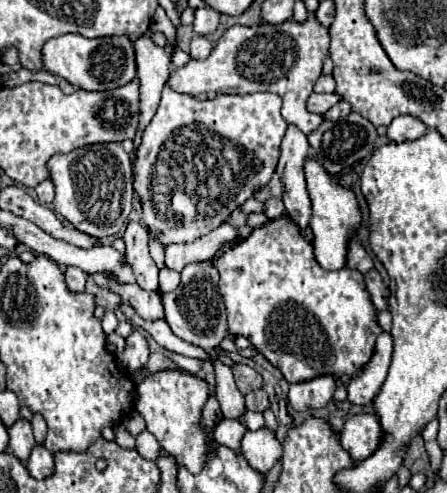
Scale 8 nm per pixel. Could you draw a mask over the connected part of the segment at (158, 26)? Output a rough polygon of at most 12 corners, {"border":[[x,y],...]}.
{"border":[[158,8],[152,30],[162,32],[168,46],[176,48],[176,26]]}

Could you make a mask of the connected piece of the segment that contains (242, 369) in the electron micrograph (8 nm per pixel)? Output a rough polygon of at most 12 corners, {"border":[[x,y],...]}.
{"border":[[246,364],[232,366],[242,394],[262,386],[262,376]]}

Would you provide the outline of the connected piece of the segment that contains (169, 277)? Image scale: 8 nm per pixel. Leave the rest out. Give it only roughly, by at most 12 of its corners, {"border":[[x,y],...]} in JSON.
{"border":[[160,270],[160,290],[174,290],[180,284],[180,272]]}

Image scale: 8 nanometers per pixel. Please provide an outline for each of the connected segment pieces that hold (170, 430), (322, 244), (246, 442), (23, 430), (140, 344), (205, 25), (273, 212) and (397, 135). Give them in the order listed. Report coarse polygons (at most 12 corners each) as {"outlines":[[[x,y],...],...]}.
{"outlines":[[[156,372],[136,410],[158,444],[198,474],[206,460],[200,414],[208,384]],[[306,158],[310,228],[324,270],[346,264],[356,196]],[[266,427],[247,429],[242,454],[266,474],[280,460],[282,444]],[[18,418],[10,434],[8,448],[26,462],[36,444],[32,424]],[[132,330],[118,364],[128,372],[148,362],[148,342]],[[210,6],[194,14],[194,30],[208,36],[216,30],[220,14]],[[268,198],[264,214],[270,220],[286,212],[282,198]],[[396,116],[386,136],[406,142],[424,136],[428,128],[418,118]]]}

